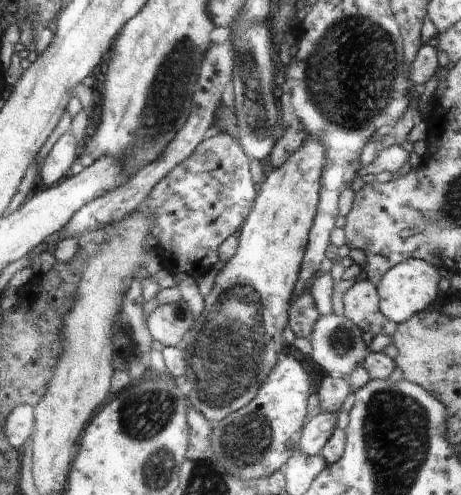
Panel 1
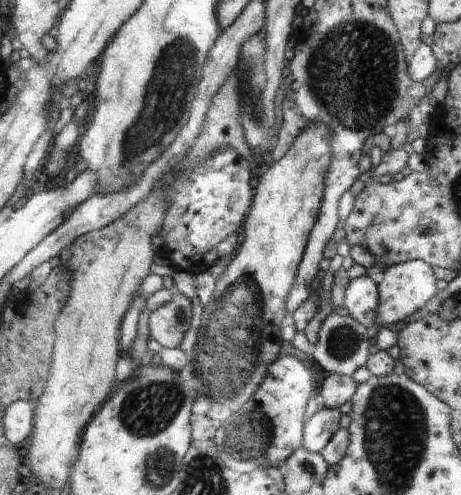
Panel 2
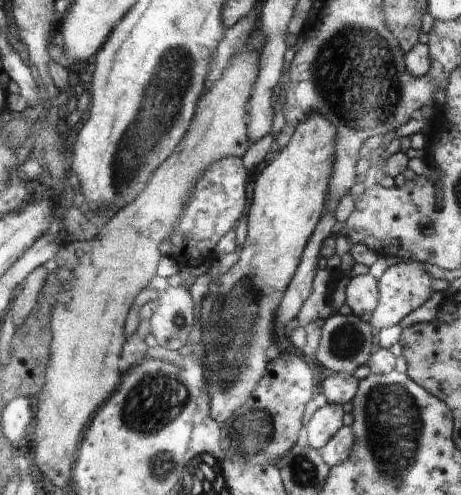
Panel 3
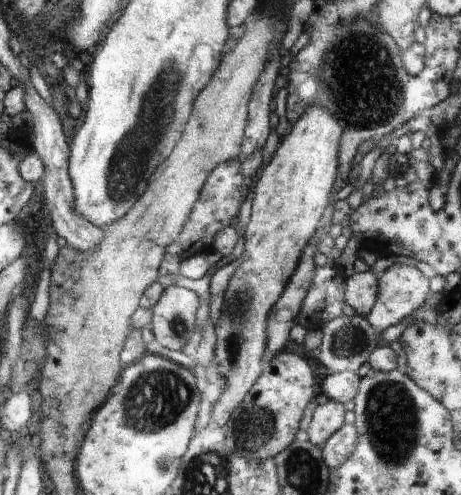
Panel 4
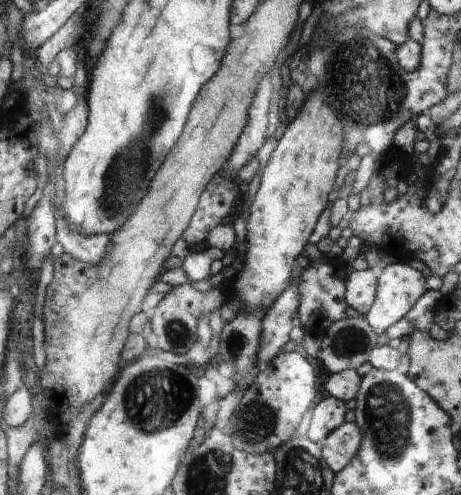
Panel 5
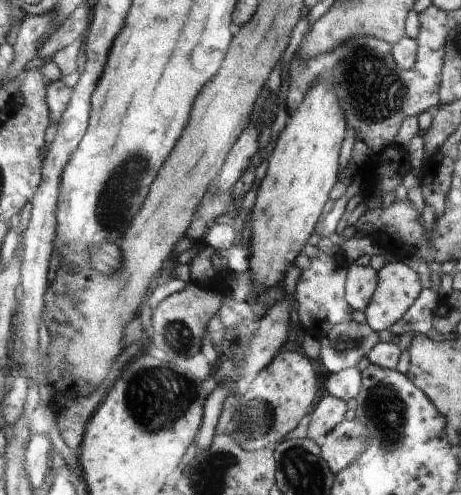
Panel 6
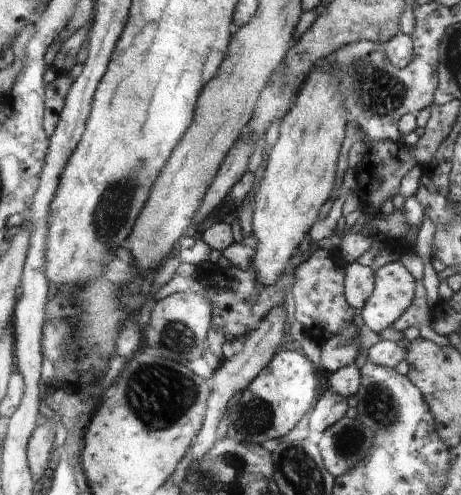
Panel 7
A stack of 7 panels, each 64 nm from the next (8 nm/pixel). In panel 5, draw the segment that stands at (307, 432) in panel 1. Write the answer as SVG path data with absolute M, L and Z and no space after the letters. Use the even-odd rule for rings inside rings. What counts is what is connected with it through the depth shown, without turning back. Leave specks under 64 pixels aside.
M323 396L323 400L319 400L319 404L311 410L313 412L313 422L311 422L311 430L309 430L309 438L317 444L323 446L323 442L337 432L343 424L347 424L345 414L347 410L347 402L339 400L339 398L331 398L331 396Z

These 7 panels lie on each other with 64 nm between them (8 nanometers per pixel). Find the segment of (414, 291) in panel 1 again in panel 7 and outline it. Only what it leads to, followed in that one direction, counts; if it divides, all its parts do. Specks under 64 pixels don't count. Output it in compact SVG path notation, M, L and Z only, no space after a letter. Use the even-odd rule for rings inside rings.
M389 262L373 272L373 296L359 312L365 326L379 334L385 328L393 328L393 322L407 310L413 298L413 278L401 266L401 262Z

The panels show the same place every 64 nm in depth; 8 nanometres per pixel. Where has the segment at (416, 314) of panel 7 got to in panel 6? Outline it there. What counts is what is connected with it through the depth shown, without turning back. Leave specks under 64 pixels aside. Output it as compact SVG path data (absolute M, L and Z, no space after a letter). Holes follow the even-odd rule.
M425 288L419 294L421 300L415 300L413 308L407 308L407 312L401 316L401 320L397 320L393 324L393 328L389 328L389 332L397 338L401 338L405 332L413 332L413 334L423 334L427 336L429 330L433 328L433 310L437 308L437 302L441 300L439 294L435 294L433 290Z

